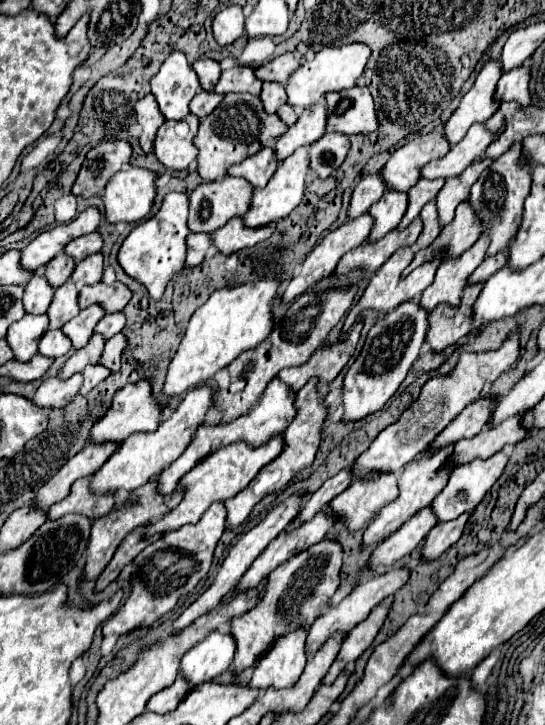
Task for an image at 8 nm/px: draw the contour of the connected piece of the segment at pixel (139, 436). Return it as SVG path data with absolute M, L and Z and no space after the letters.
M206 384L200 388L194 388L192 392L186 394L186 398L180 402L176 412L158 426L156 432L150 432L150 434L136 432L136 434L128 436L124 440L124 444L120 446L120 450L116 450L110 456L110 460L92 476L90 488L96 494L108 494L108 492L116 494L118 490L132 492L132 490L144 486L150 478L158 476L164 468L168 468L184 452L184 448L188 448L198 426L202 426L208 408L214 406L214 396L216 396L216 392Z

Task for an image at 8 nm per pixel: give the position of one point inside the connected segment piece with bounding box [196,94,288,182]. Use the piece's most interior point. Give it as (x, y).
(239, 128)

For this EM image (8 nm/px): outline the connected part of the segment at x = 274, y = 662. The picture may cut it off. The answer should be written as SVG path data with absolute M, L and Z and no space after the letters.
M298 628L294 632L288 632L284 636L278 636L274 640L272 648L258 660L258 666L254 670L254 676L250 680L250 686L252 688L266 690L270 686L274 686L274 688L290 688L292 684L296 684L296 680L302 676L302 670L304 670L306 660L308 660L308 654L306 654L306 648L304 648L306 634L308 634L306 628Z

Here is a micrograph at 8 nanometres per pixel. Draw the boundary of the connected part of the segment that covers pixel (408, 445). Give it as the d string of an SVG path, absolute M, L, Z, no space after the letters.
M512 332L498 350L460 354L456 368L444 376L430 378L422 386L420 396L402 412L402 416L394 424L384 428L378 438L370 444L370 448L356 458L352 466L354 478L362 478L368 472L398 472L408 462L416 460L432 444L440 430L444 430L468 402L474 402L486 384L492 384L504 370L508 370L518 360L518 356L520 336L516 332Z

